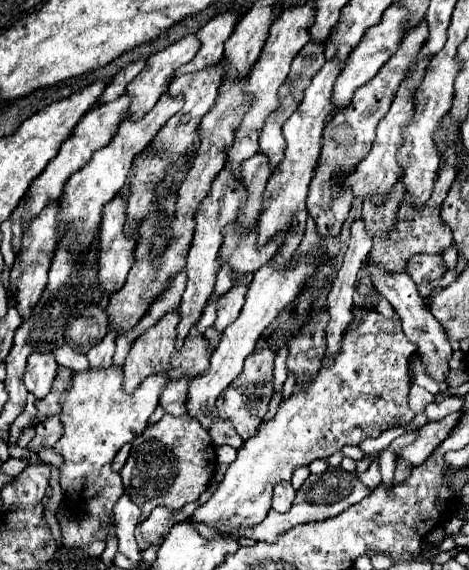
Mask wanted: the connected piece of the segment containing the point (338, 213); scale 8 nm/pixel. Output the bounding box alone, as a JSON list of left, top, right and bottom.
[308,21,428,237]

